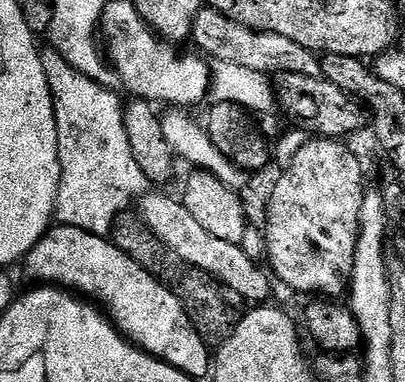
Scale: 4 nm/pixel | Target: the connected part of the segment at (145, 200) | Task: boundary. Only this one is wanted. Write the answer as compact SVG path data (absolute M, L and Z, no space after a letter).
M148 192L140 197L137 206L138 215L152 235L159 238L178 261L208 273L219 284L235 290L248 303L263 304L268 301L272 282L270 275L259 268L261 266L243 251L240 244L221 240L206 231L180 199Z

